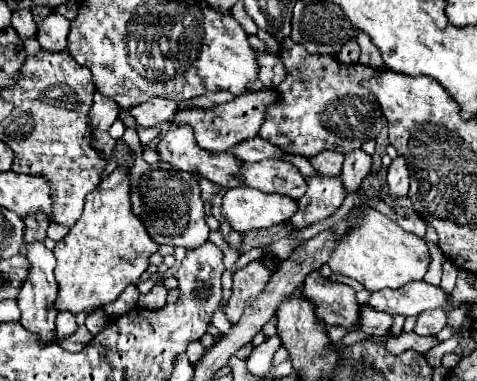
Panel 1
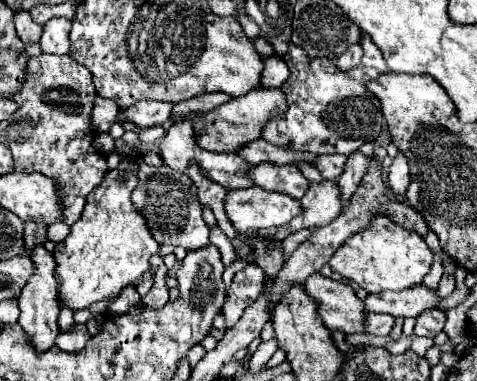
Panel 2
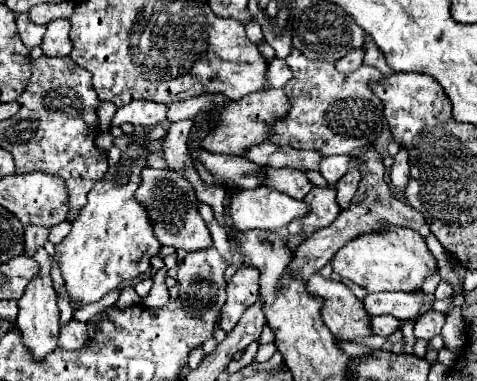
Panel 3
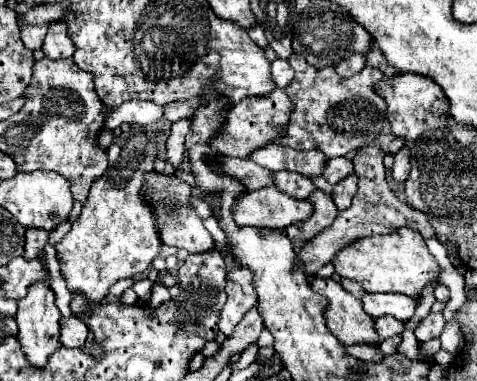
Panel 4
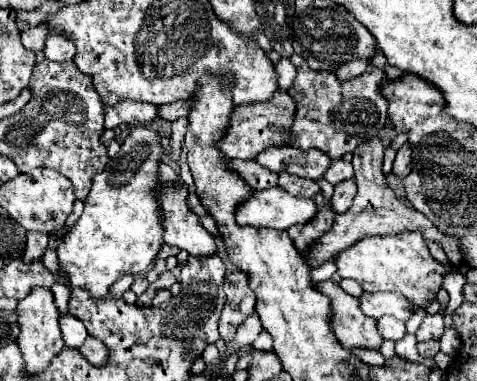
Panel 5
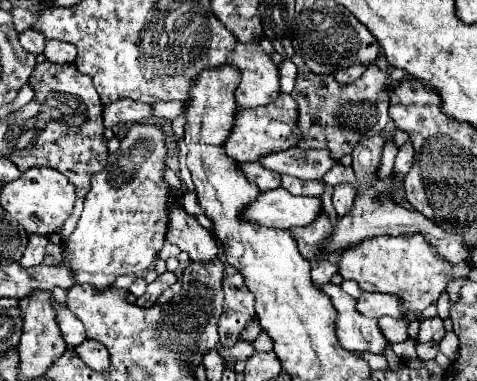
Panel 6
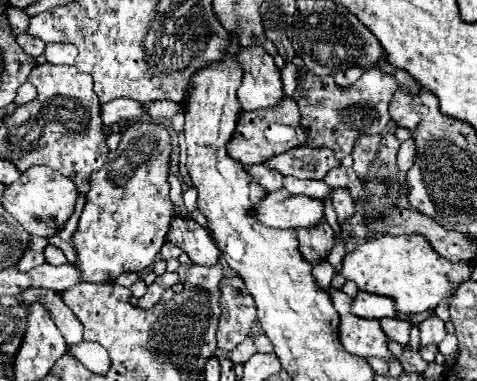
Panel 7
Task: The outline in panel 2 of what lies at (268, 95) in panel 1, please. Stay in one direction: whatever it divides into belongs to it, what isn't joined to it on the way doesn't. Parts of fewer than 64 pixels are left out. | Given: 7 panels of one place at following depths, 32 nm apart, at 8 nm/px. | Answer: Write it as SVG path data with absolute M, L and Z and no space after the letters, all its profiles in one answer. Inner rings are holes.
M262 88L256 92L248 92L248 96L240 96L240 100L230 100L228 104L218 106L206 114L194 114L192 120L198 146L210 152L238 152L240 148L248 146L254 140L262 138L262 128L274 116L286 110L286 98L280 88Z

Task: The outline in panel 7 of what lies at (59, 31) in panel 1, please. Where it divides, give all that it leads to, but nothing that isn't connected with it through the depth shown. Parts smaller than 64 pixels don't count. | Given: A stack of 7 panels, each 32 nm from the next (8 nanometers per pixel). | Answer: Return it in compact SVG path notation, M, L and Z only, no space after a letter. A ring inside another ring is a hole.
M50 44L44 52L50 64L74 64L76 60L76 46L74 44Z

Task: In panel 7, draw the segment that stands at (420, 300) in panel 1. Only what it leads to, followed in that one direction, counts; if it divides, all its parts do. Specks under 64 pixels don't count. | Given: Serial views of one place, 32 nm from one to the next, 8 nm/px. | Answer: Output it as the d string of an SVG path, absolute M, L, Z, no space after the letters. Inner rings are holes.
M358 292L352 298L352 310L354 316L360 318L392 318L396 314L396 310L392 308L392 300L384 298L384 296L372 296L368 292Z

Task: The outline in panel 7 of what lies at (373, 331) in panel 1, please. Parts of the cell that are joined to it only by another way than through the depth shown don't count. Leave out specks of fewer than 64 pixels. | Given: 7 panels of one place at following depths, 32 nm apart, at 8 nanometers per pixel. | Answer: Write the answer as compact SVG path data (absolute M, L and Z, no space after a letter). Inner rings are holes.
M384 318L380 320L380 326L384 328L386 336L394 338L398 344L406 344L410 338L410 330L412 330L412 322L410 320L396 320L396 318Z

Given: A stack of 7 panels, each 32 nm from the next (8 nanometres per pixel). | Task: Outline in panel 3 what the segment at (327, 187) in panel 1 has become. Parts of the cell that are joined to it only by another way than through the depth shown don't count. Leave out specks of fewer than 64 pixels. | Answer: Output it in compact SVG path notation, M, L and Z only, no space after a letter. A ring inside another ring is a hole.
M314 186L312 192L304 198L304 202L312 208L312 212L308 212L306 220L294 220L288 226L290 236L294 236L294 234L312 236L316 230L332 224L332 220L340 212L340 206L336 204L336 190L334 188Z

